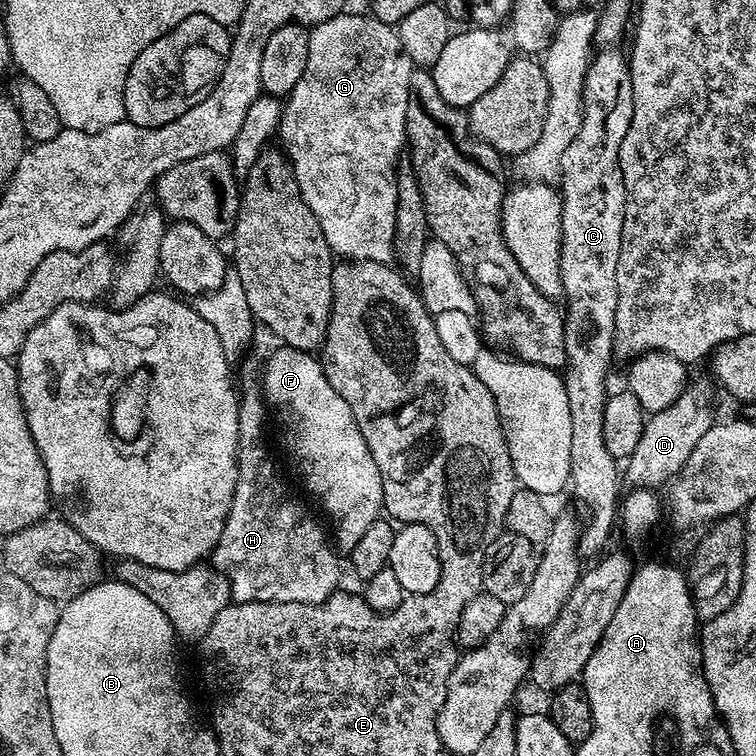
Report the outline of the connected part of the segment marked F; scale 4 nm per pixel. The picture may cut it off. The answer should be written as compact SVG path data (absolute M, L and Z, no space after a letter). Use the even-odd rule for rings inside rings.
M280 346L277 349L264 366L263 395L269 400L267 403L278 410L286 444L299 474L304 476L304 484L308 487L309 494L332 515L332 520L336 523L335 547L341 553L351 554L354 546L358 546L358 538L362 538L366 526L370 526L382 516L384 495L378 466L374 466L374 458L366 446L366 438L362 438L362 430L358 430L354 414L350 406L346 406L346 398L337 394L334 386L330 385L325 377L323 363L313 353L297 348Z

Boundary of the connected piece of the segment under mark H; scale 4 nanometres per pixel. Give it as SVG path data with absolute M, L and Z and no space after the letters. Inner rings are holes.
M252 388L239 393L238 406L238 482L234 486L234 498L215 548L210 553L211 567L228 579L228 591L237 604L246 602L302 602L321 604L326 597L341 587L340 560L333 541L324 528L312 517L312 512L288 489L280 477L268 440L264 437L264 408L261 397Z

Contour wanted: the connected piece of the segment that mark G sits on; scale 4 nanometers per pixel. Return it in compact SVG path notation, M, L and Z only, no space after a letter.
M341 14L330 18L326 22L315 25L309 31L310 55L306 57L306 70L302 73L302 78L298 78L298 86L294 86L294 90L286 98L284 114L280 117L278 140L281 140L279 143L286 153L288 161L292 163L298 190L302 194L306 206L310 206L314 218L318 218L318 222L322 226L322 234L331 246L333 253L348 262L365 260L379 264L392 264L394 260L392 243L394 242L394 210L396 209L396 162L401 159L402 144L401 141L399 144L396 140L380 140L380 124L388 124L392 120L392 56L400 58L404 56L404 52L397 29L393 25L377 20L371 14L348 15Z

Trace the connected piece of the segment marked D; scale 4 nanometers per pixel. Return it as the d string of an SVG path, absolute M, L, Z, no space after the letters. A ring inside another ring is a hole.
M696 382L689 383L679 398L666 410L651 413L645 419L642 438L638 438L638 450L634 450L634 454L626 461L627 483L629 480L632 486L649 490L659 489L659 484L667 485L683 470L683 464L690 457L690 452L713 423L712 396L708 393L707 386Z

